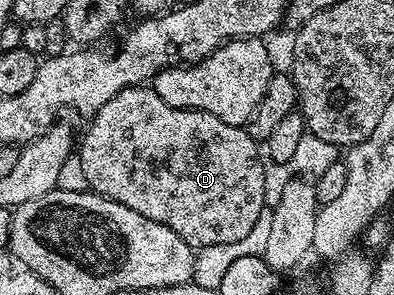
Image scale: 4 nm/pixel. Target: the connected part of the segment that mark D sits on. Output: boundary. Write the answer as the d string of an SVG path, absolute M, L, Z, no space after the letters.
M138 86L135 88L124 88L119 90L99 111L92 113L89 129L85 132L85 137L79 140L79 155L83 162L83 174L87 174L89 188L96 192L98 196L105 196L109 200L119 202L127 206L127 210L135 210L135 214L143 214L143 218L151 218L151 222L166 224L183 242L187 242L194 250L200 250L207 246L219 246L227 242L237 242L239 238L245 238L251 234L251 226L259 222L259 214L266 211L265 204L265 164L263 152L259 149L258 141L251 138L251 134L240 124L228 124L223 122L223 118L215 118L215 114L202 112L199 108L176 108L167 106L163 98L154 92L152 87Z

